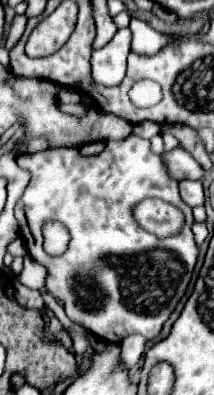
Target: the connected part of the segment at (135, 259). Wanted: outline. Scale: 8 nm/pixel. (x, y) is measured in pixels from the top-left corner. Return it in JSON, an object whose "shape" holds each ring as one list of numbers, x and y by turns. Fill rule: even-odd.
{"shape":[[132,134,120,142,110,140,92,142,80,148,60,148,58,154,38,152,36,156,18,156,18,164,32,172,32,180,22,196,22,208,18,212,20,234,26,242,28,254,38,264,44,264,48,272,46,290,64,304,66,316,110,344,120,344,132,334,142,334,148,342,154,340,186,292,198,254,192,234,192,208,188,208,188,204,180,198,178,182,168,176,160,156,150,152,150,142],[142,198,160,198,178,206,186,216,182,232,160,240,140,228,132,216,132,206],[50,220,64,224,72,236,68,250,62,256,50,256,42,246,42,226]]}

